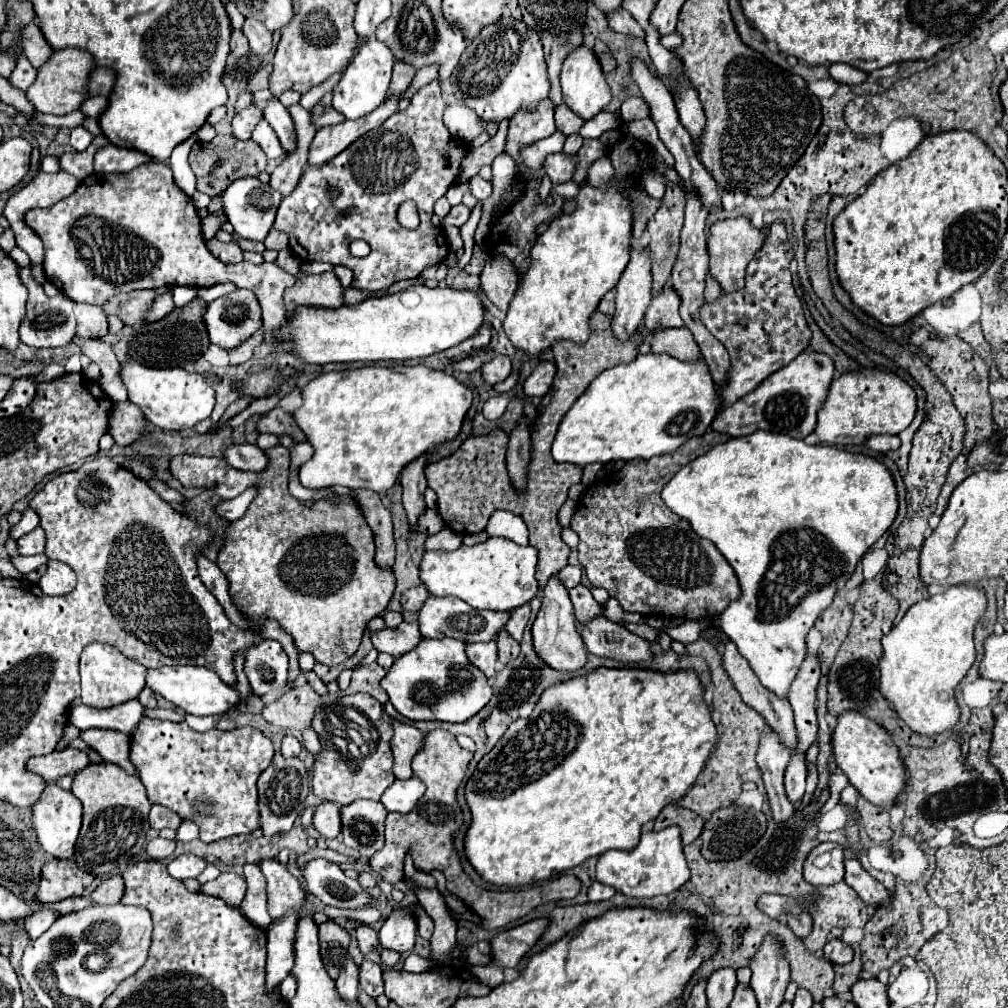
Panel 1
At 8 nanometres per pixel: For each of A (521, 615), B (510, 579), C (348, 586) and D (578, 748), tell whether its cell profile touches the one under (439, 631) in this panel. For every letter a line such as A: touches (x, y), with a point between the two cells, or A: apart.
A: touches (509, 620)
B: touches (469, 604)
C: apart
D: apart

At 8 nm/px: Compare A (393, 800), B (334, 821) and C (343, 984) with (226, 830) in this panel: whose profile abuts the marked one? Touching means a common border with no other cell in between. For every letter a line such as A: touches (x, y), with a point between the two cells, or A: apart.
A: apart
B: apart
C: apart

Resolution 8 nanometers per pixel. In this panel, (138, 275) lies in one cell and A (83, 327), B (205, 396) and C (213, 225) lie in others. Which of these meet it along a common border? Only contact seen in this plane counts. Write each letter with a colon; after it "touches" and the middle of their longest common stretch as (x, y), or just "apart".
A: touches (89, 303)
B: apart
C: touches (201, 230)

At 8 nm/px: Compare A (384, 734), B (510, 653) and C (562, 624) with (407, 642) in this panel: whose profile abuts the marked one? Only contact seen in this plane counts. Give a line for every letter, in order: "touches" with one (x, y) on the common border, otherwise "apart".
A: apart
B: apart
C: apart

